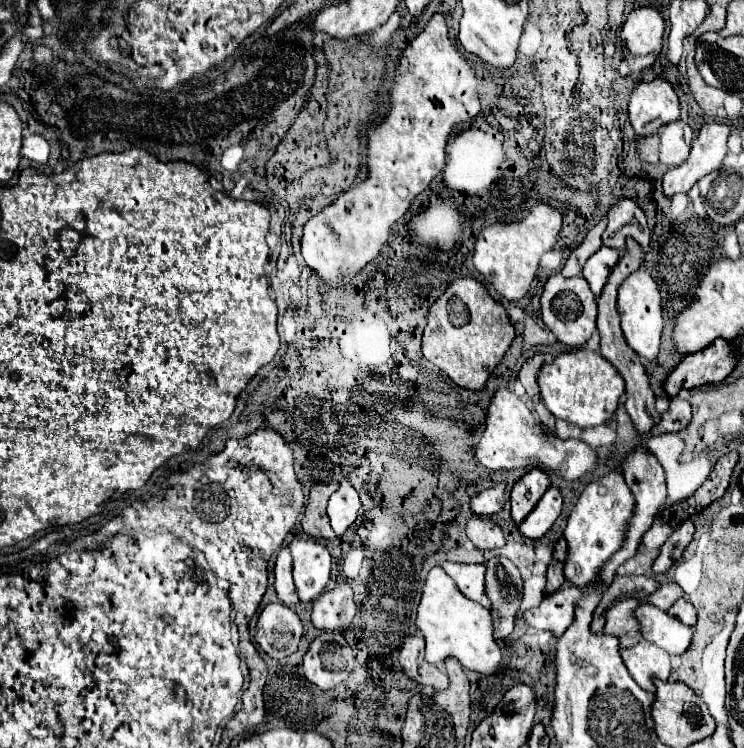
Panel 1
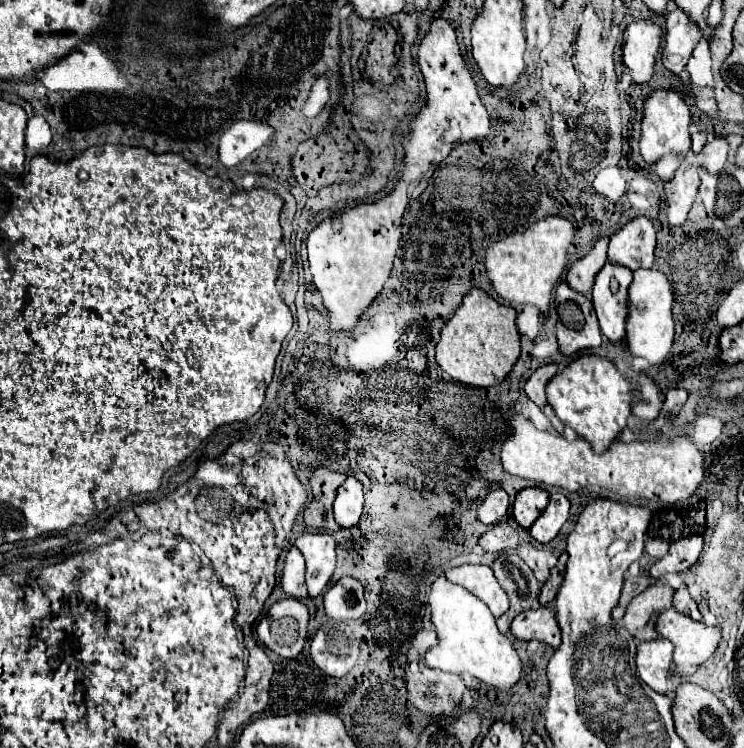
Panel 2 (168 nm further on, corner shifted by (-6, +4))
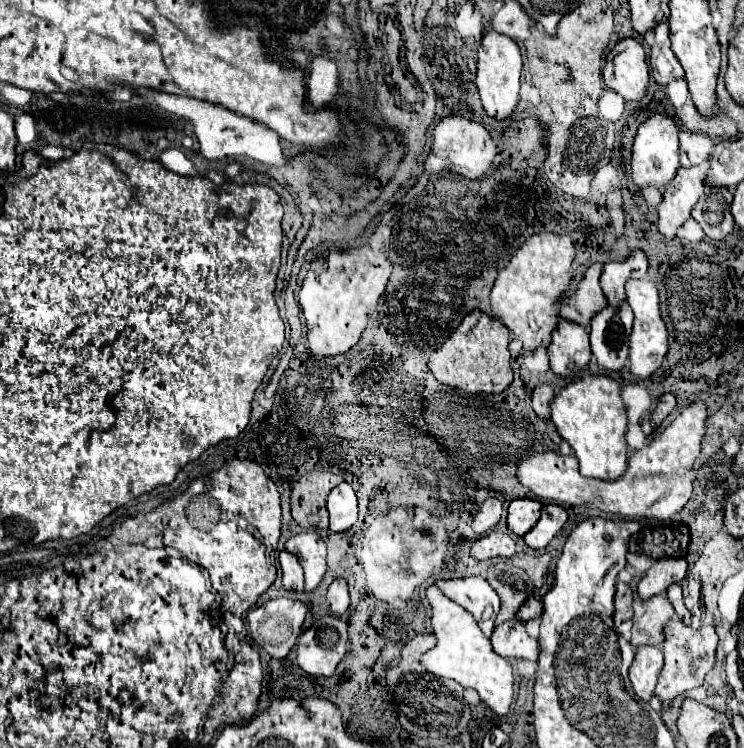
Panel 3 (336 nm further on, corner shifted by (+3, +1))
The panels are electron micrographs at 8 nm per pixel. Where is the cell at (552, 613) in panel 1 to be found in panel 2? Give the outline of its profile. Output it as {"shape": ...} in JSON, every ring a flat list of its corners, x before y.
{"shape":[[547,606,521,612,521,616,515,616,511,622,511,634,515,640,541,640,555,650,561,642,561,630,553,616,555,612]]}

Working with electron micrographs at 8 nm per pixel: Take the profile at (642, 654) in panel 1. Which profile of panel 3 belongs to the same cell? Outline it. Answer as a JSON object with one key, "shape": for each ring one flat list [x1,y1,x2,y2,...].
{"shape":[[644,645,636,649,636,657,630,665,630,683,634,687,634,693,640,699,650,701,650,697,654,695,654,687,656,687,660,669,662,669,662,649,660,647]]}

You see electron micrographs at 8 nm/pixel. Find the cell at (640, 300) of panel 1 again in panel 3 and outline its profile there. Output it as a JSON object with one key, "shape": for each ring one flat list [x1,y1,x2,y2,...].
{"shape":[[632,279,626,287,626,301,634,311,634,325,630,333,630,355,628,355,628,371,636,377,648,379,660,365,664,355,668,353,668,331,660,317,660,297,656,283,646,279]]}

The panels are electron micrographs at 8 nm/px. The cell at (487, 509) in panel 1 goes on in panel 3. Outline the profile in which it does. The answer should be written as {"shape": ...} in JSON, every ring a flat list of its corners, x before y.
{"shape":[[486,499,482,505,480,505,480,511,474,515,474,521,472,521,472,529,482,535,486,531,490,531,498,521,500,521,500,515,502,515,502,503,498,499]]}

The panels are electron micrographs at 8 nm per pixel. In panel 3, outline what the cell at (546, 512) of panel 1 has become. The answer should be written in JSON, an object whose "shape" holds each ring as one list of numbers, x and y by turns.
{"shape":[[554,503,544,505,540,521,524,535,526,545,532,549,544,549,552,541,552,537,562,529,566,519,568,513,562,505,554,505]]}

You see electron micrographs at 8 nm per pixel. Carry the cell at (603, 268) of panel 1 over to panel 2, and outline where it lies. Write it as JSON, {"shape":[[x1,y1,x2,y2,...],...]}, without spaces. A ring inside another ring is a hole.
{"shape":[[605,264,601,272,597,274,591,302,597,312,597,320,601,326,601,332,607,336,609,342,619,344,625,340,625,322,629,312,629,284,633,280,633,274,627,268,613,268,613,264],[611,282,617,282,617,292,611,290]]}

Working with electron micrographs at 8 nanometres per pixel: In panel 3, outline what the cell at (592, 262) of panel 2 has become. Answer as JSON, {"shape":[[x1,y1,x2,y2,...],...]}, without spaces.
{"shape":[[594,263,588,267,574,295,560,307,560,315,564,319,570,319,572,323,580,323,580,325,590,325,592,315,604,309,606,301,598,283,600,273,602,273,602,263]]}

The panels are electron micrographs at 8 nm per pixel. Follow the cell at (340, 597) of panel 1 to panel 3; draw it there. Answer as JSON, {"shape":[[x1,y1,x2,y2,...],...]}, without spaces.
{"shape":[[334,579,328,587,328,593,326,593,326,599,330,603,330,613,340,617,348,611,350,607,350,597,348,597,348,585,344,579]]}

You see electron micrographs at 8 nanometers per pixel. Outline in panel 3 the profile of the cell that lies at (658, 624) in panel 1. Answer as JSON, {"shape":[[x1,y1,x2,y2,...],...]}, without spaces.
{"shape":[[670,619,664,627,664,643,662,643,662,651,664,651,664,667,658,675,658,685,656,685,656,695,662,699,664,709,668,709,670,701,692,689,692,687,700,687,702,679,706,675,706,671,712,669,714,665,714,653,716,653,716,645,718,645,718,635,714,631,714,627,702,627,702,629,692,629,688,625,684,625,680,619]]}

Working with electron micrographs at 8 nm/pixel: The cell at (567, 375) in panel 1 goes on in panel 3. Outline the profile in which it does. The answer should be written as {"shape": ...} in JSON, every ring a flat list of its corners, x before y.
{"shape":[[584,373,574,379,550,401,552,423,562,439,570,443,580,461,580,475,596,479,618,479,626,471,626,409,620,397,620,385,608,375]]}

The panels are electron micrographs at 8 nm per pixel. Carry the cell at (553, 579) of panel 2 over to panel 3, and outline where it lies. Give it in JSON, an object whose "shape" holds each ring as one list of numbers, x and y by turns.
{"shape":[[530,595,528,601,520,607,516,619,520,619,520,621,530,621,530,619,540,617,540,615,542,615,542,601,540,601,538,595]]}

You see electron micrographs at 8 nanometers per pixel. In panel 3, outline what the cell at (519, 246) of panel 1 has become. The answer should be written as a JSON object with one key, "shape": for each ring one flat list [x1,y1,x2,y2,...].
{"shape":[[542,231,528,237,512,255,510,263,498,273,498,279,490,293,492,315,524,341,524,349,534,351,540,345,550,343,550,333,558,323,556,305,572,279,572,261,572,239,568,235]]}

